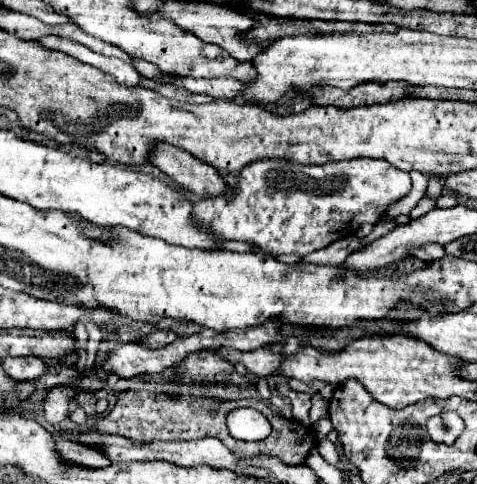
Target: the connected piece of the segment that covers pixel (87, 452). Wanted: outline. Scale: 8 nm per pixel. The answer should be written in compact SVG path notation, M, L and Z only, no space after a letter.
M60 438L60 442L56 442L56 450L60 450L60 458L64 458L64 462L74 462L74 466L104 468L110 464L110 460L98 448L90 448L80 442Z

